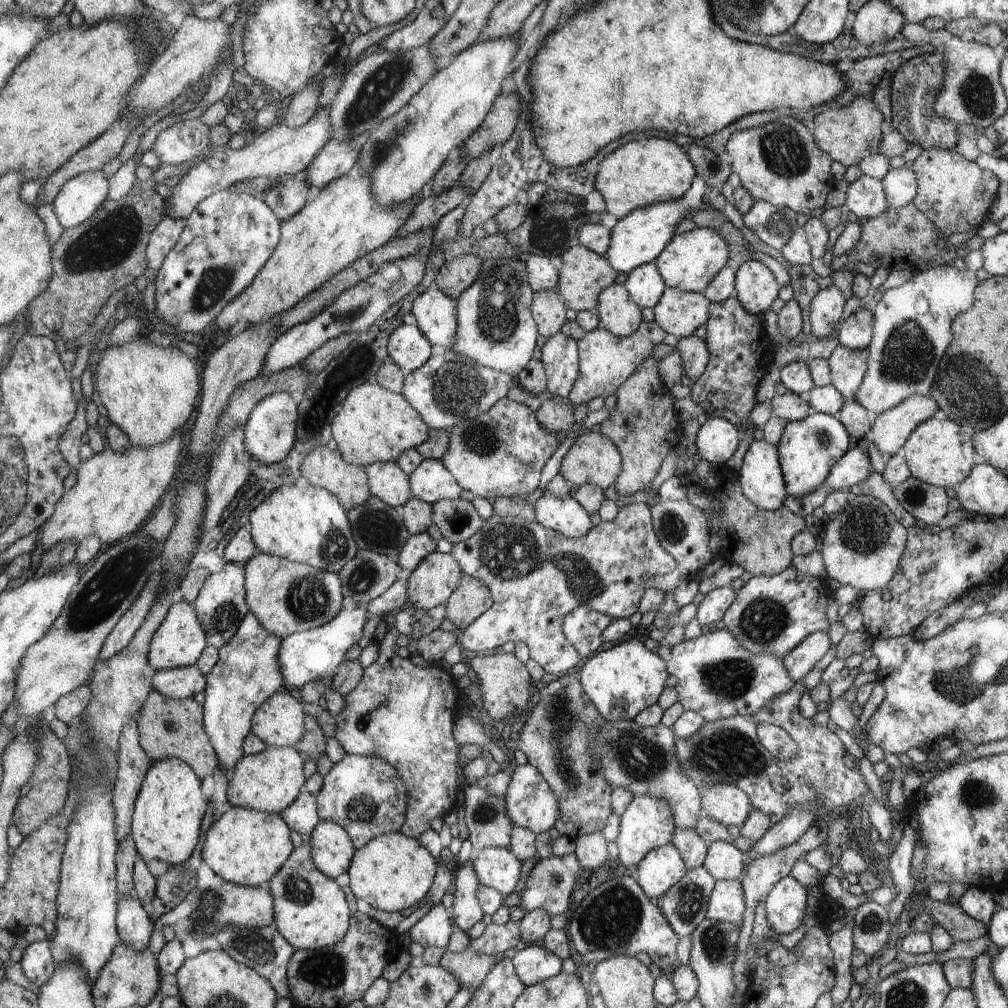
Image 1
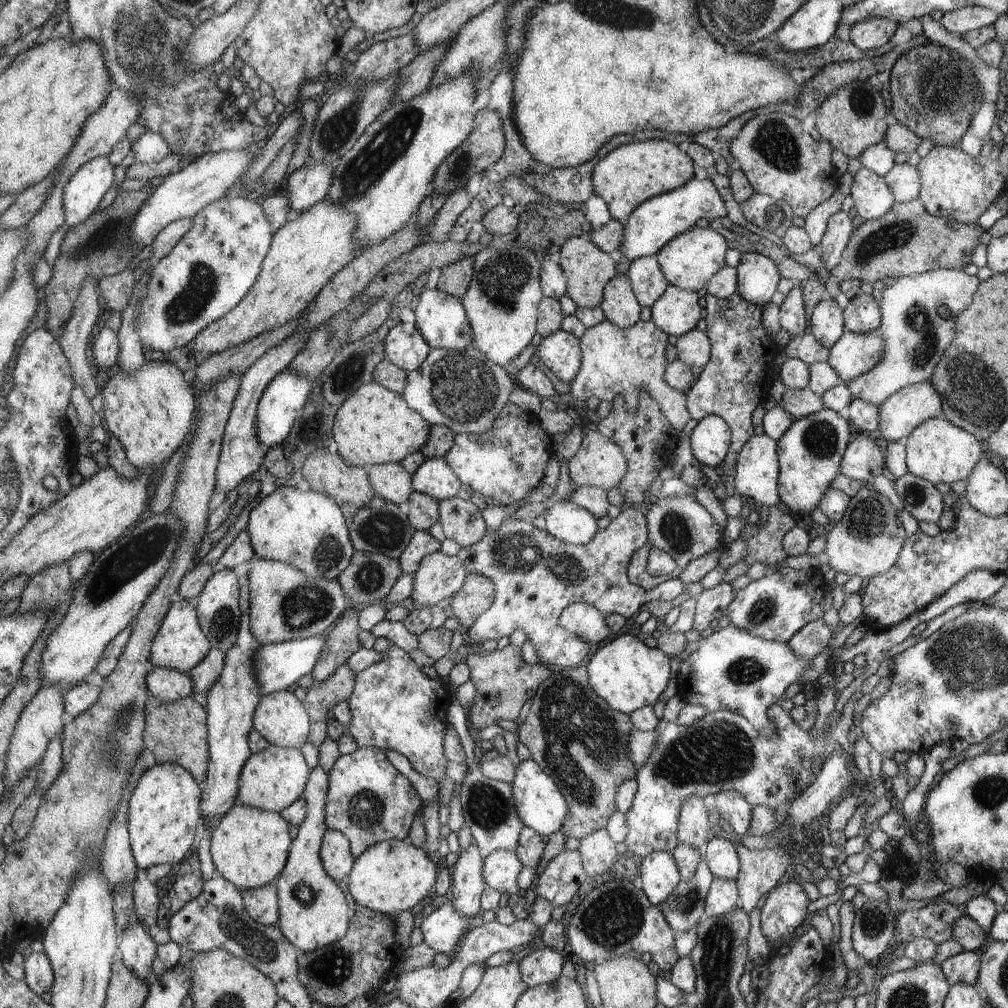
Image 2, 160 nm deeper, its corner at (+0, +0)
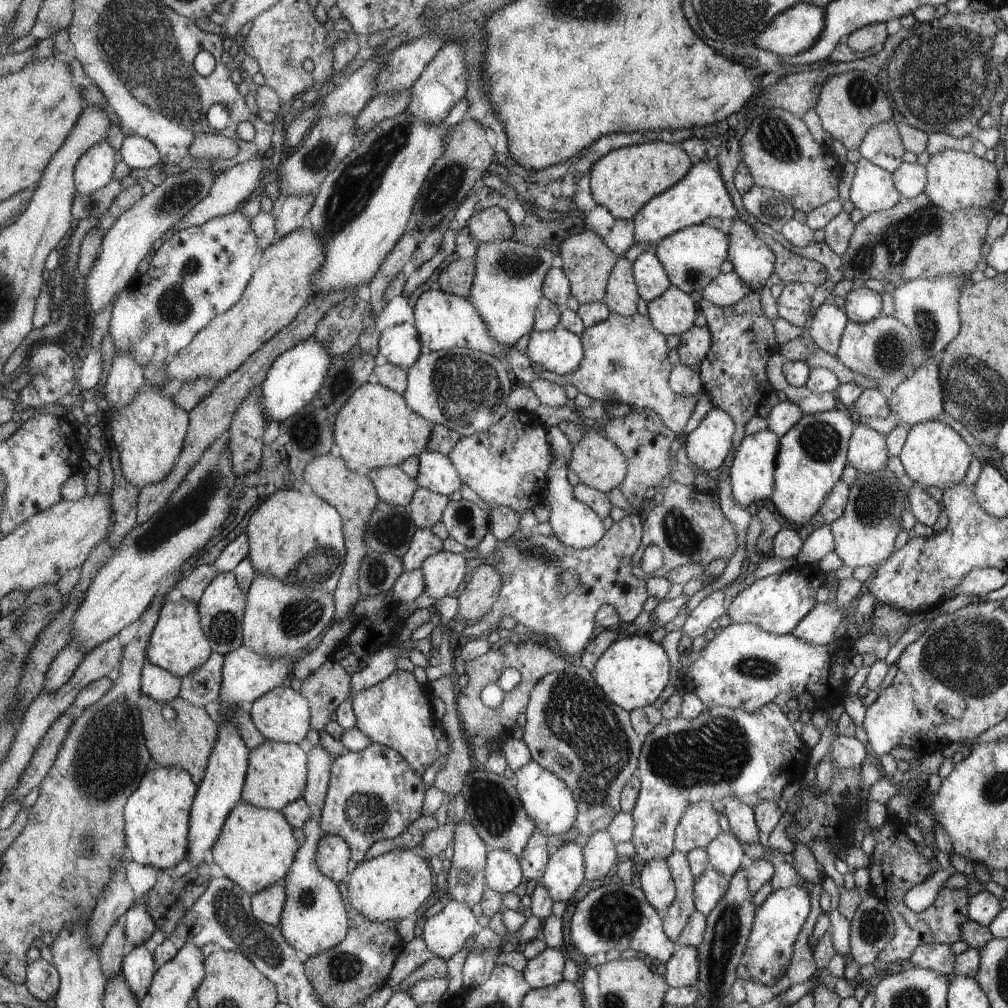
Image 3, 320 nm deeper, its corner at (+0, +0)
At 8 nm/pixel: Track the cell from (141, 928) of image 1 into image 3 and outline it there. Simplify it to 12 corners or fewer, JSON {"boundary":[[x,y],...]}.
{"boundary":[[144,944],[123,958],[121,975],[140,1001],[155,972]]}

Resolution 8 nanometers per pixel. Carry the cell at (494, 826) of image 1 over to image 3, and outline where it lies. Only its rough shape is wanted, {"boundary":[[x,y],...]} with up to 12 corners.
{"boundary":[[476,766],[460,793],[489,850],[519,857],[536,825],[513,779]]}

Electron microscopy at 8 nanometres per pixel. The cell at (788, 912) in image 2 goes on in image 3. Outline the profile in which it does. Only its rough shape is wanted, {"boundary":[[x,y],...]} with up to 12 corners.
{"boundary":[[799,886],[755,908],[740,962],[756,984],[775,985],[796,954],[811,910]]}

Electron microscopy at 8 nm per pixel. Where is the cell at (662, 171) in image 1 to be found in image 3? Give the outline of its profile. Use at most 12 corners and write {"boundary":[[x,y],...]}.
{"boundary":[[676,143],[610,151],[591,168],[593,199],[633,219],[693,165]]}

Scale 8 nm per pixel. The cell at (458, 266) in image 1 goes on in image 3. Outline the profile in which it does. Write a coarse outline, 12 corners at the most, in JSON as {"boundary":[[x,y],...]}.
{"boundary":[[475,257],[443,268],[438,288],[468,299],[474,286]]}

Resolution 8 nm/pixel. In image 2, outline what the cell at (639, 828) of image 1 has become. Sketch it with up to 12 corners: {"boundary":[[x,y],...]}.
{"boundary":[[787,705],[760,734],[728,709],[659,720],[625,814],[628,856],[674,851],[691,796],[774,810],[814,781]]}

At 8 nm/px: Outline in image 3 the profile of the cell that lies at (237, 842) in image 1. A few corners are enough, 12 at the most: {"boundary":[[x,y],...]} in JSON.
{"boundary":[[240,803],[211,861],[252,896],[299,848],[281,811]]}

